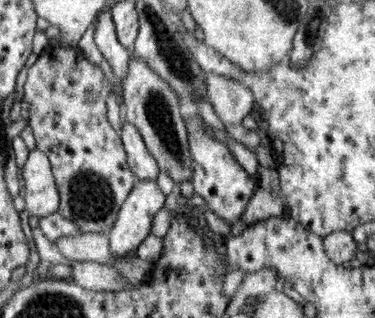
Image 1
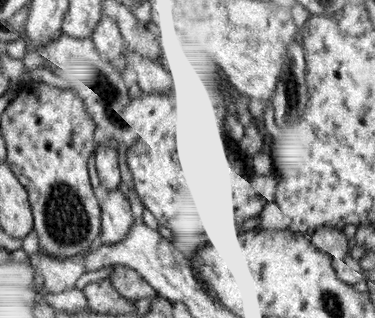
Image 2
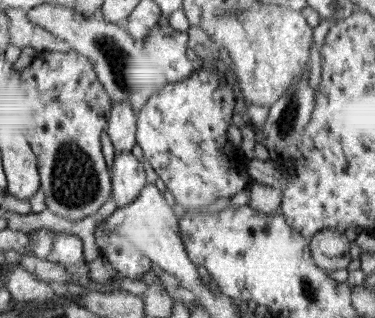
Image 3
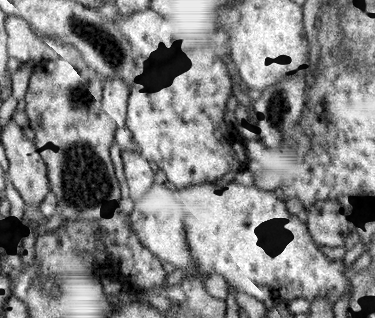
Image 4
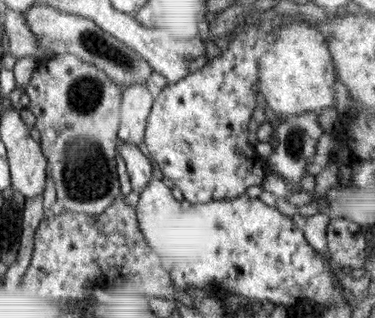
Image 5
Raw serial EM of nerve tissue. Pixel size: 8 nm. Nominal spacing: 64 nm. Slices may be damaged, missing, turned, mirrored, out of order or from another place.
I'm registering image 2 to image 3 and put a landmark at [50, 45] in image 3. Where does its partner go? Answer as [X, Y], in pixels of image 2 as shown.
[35, 80]

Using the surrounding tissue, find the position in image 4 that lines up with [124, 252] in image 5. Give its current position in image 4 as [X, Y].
[127, 254]

